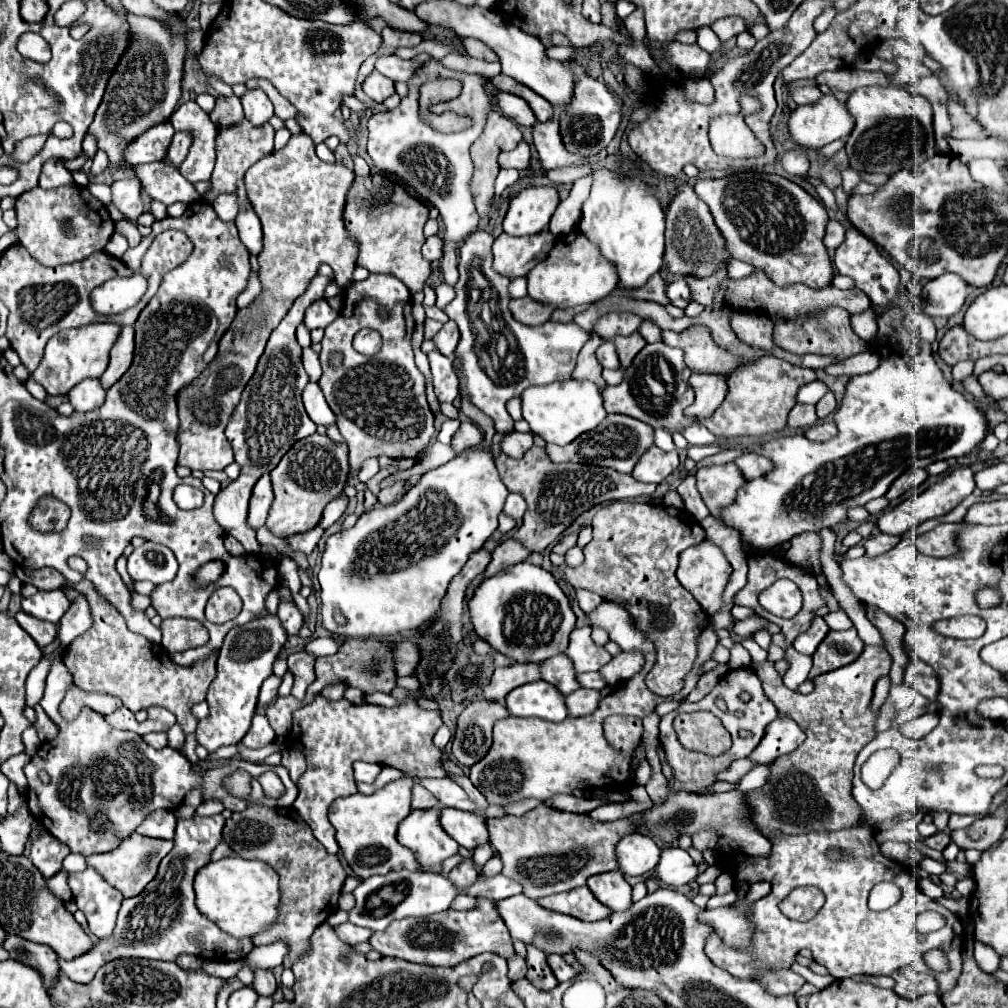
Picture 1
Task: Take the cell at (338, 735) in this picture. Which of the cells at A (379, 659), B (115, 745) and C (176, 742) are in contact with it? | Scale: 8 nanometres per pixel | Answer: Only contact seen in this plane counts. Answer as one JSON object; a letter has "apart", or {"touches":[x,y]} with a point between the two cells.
{"A":{"touches":[311,700]},"B":{"touches":[296,796]},"C":"apart"}

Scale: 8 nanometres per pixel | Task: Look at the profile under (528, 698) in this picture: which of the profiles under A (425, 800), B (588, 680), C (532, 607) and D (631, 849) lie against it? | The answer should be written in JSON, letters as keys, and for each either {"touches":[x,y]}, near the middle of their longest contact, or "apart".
{"A":"apart","B":"apart","C":"apart","D":"apart"}

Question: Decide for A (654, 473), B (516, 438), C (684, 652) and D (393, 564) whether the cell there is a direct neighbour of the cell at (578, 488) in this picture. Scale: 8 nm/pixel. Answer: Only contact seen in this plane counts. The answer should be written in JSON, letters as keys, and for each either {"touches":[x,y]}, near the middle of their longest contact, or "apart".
{"A":{"touches":[643,481]},"B":{"touches":[516,457]},"C":{"touches":[617,500]},"D":{"touches":[499,475]}}

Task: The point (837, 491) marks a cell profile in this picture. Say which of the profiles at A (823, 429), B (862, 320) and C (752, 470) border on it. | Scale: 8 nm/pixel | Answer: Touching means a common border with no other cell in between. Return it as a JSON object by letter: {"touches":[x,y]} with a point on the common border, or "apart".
{"A":{"touches":[824,441]},"B":{"touches":[877,328]},"C":{"touches":[766,458]}}

